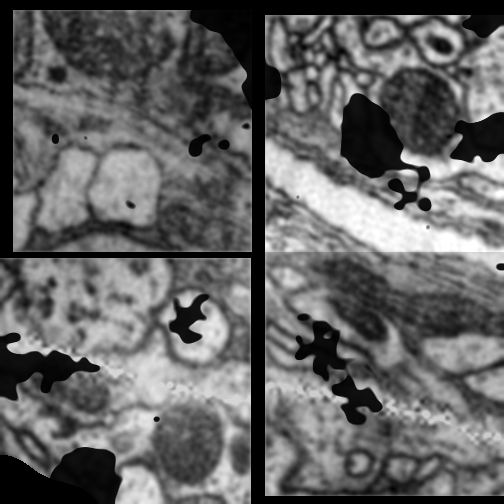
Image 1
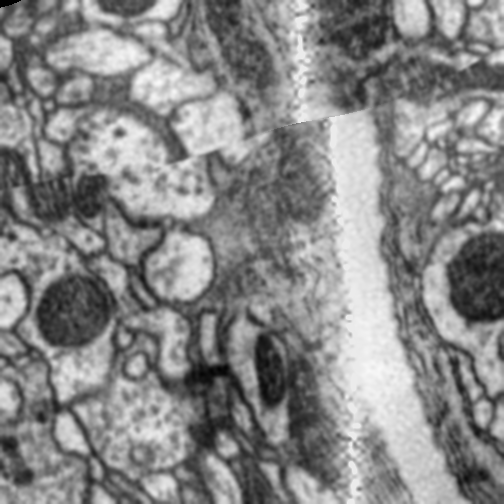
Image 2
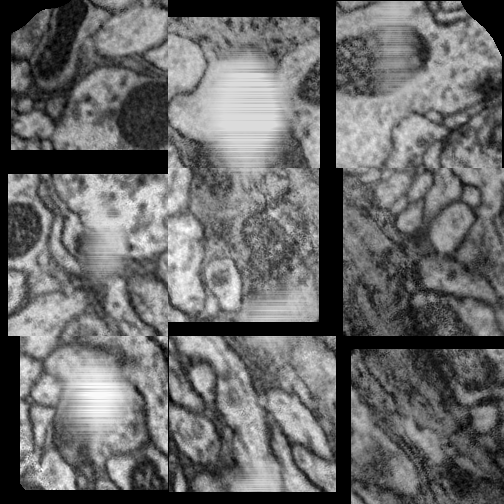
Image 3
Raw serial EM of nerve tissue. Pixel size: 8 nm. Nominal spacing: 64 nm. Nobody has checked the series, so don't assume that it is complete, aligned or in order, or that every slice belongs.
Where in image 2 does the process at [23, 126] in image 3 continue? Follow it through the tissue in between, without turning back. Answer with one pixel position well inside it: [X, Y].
[59, 127]

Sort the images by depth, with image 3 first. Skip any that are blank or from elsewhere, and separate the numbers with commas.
3, 1, 2

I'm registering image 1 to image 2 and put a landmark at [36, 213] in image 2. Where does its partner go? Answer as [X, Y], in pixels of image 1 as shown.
[87, 416]

